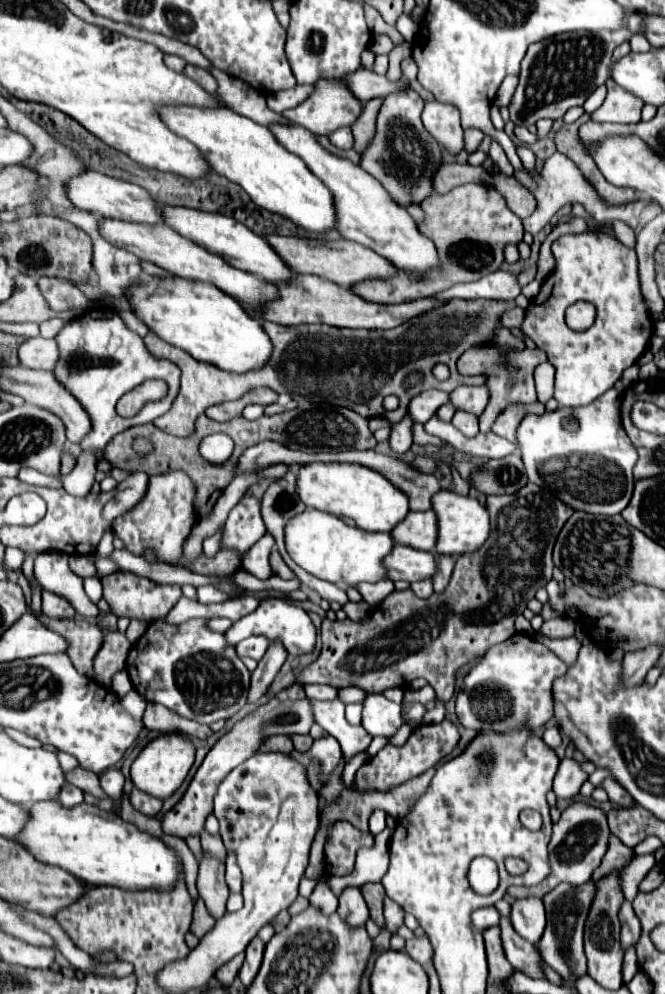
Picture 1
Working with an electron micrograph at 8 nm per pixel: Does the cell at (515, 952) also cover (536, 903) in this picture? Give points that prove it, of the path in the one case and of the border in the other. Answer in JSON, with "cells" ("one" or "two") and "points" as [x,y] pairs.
{"cells":"two","points":[[510,918],[514,930],[522,938],[525,938],[528,942],[531,942],[531,945],[535,945]]}

